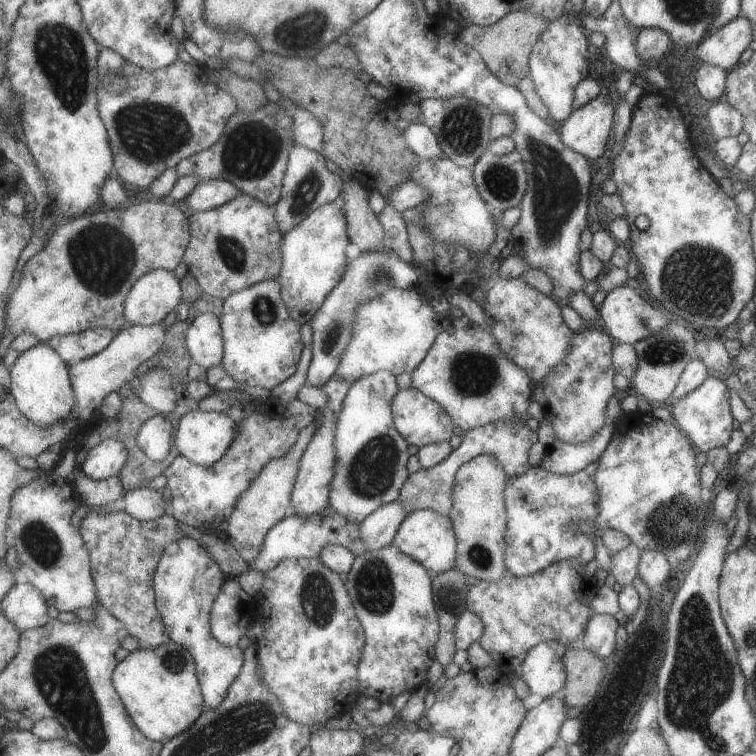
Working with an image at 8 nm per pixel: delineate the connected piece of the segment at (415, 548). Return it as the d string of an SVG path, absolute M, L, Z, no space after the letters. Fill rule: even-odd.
M421 509L412 513L403 521L394 544L405 554L423 563L432 576L451 570L457 566L458 538L451 517L431 509Z

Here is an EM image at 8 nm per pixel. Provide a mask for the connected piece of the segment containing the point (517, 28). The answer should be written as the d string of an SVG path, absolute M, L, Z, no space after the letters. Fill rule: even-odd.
M523 9L509 13L495 26L469 25L464 27L460 30L459 37L464 43L470 47L475 47L475 50L483 55L487 66L497 78L509 86L518 87L523 78L530 73L529 56L531 49L547 25L547 19Z

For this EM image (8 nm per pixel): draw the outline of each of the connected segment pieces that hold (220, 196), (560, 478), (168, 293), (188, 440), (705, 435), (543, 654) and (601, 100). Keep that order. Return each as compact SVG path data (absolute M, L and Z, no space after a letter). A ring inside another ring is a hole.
M207 179L201 180L185 201L193 211L206 211L217 208L243 193L244 190L237 188L232 182Z
M597 461L588 464L583 470L570 475L558 475L545 470L541 466L531 466L523 476L510 477L506 486L506 509L508 514L506 563L511 575L526 577L553 565L554 562L567 559L582 558L586 563L594 558L593 542L578 530L579 520L591 521L592 531L599 536L594 522L600 506L599 495L594 483L594 474L597 471ZM572 520L576 524L576 532L568 527L567 522Z
M157 269L140 278L126 300L128 325L163 323L183 300L182 278L171 269Z
M199 409L181 417L175 432L174 444L180 450L181 456L198 465L213 466L229 452L238 434L237 430L239 430L237 422L229 414Z
M707 376L695 390L673 402L669 413L672 422L686 435L696 452L706 453L717 447L724 447L729 442L729 435L733 430L731 412L729 411L729 389L715 378Z
M543 641L527 652L522 662L522 680L531 694L543 699L561 690L566 684L565 663L562 656L567 645Z
M597 95L587 104L573 108L559 128L562 141L586 159L595 160L605 150L614 107L609 97Z

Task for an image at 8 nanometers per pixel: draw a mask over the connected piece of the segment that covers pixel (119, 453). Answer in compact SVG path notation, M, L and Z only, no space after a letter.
M107 438L88 452L80 468L93 480L102 481L119 476L129 456L130 452L123 441Z

